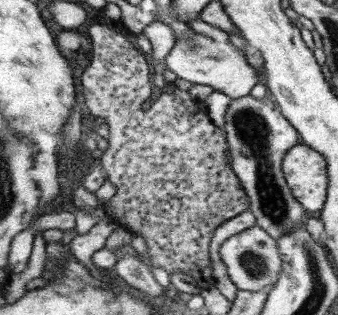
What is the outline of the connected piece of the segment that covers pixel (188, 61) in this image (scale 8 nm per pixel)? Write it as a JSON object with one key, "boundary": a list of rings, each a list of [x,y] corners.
{"boundary":[[[191,29],[188,34],[177,39],[176,45],[167,55],[165,63],[167,68],[178,77],[192,84],[210,85],[215,90],[226,93],[233,100],[250,95],[252,89],[260,83],[258,69],[254,69],[246,61],[246,55],[236,45],[232,45],[229,40],[226,42],[214,41],[212,37]]]}

